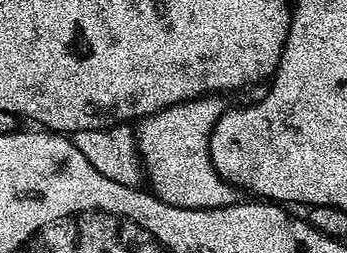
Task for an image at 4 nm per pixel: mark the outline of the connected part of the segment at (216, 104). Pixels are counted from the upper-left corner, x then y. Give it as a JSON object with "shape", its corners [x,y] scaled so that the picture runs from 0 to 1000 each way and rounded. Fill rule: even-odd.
{"shape":[[[628,372],[576,375],[571,391],[548,391],[427,455],[398,490],[395,569],[409,672],[418,680],[421,719],[435,719],[432,751],[464,794],[545,826],[657,818],[660,806],[680,798],[680,743],[631,696],[608,632],[608,518],[648,435],[648,411],[631,391],[640,387]]]}

